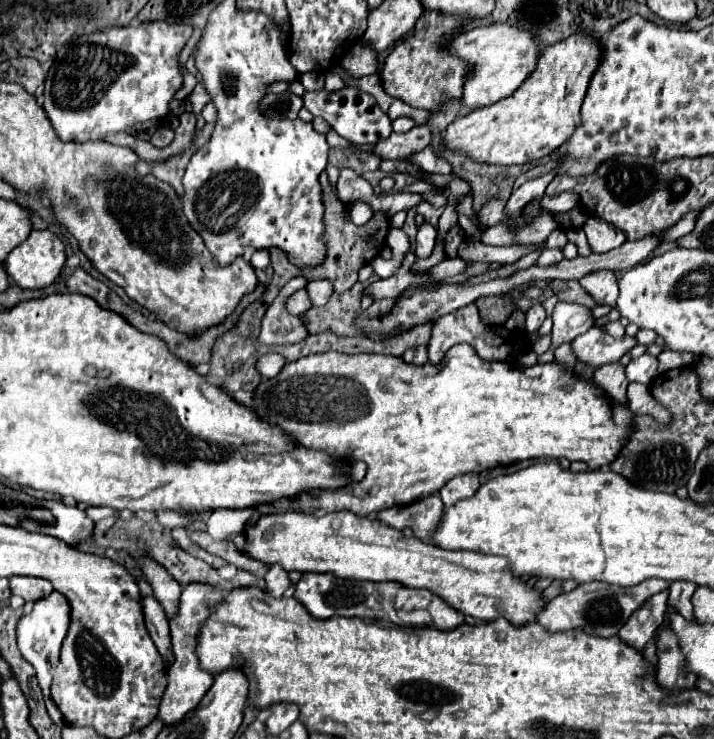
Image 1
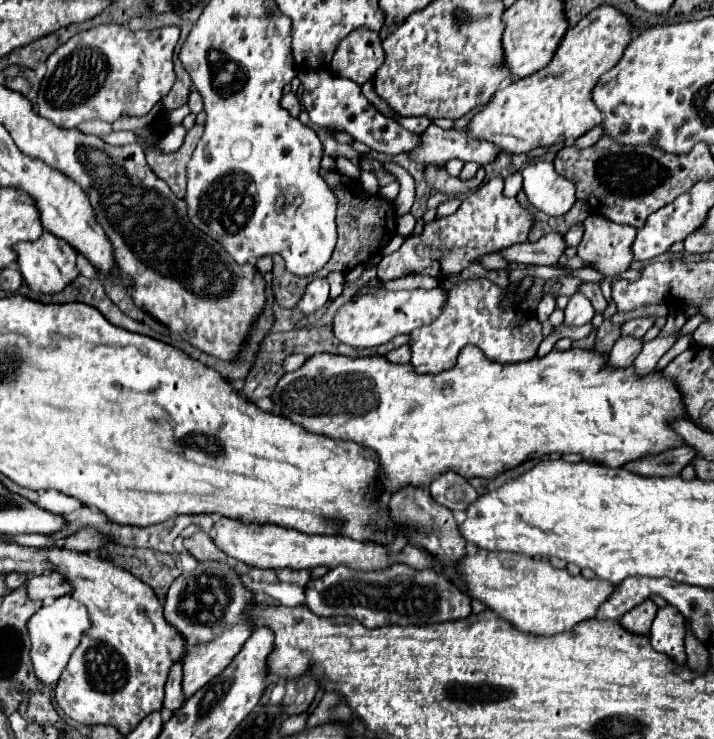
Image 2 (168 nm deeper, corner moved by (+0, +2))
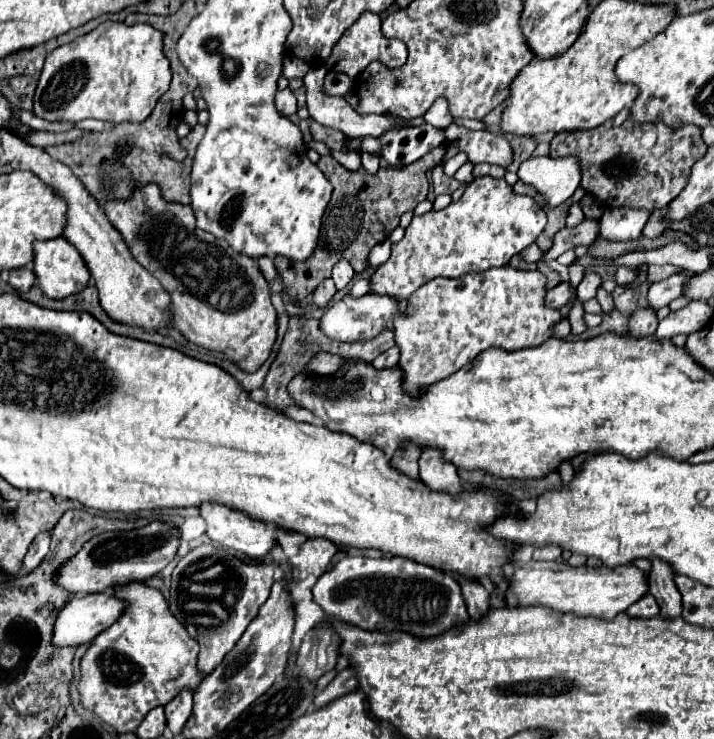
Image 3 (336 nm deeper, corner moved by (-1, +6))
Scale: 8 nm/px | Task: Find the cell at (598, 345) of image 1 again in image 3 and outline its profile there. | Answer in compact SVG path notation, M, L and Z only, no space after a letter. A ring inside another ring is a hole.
M685 271L685 273L679 273L679 275L673 275L661 283L655 283L649 287L649 293L647 293L647 303L649 303L649 309L653 311L659 311L661 307L667 307L673 299L677 299L683 291L683 283L693 275L693 271Z

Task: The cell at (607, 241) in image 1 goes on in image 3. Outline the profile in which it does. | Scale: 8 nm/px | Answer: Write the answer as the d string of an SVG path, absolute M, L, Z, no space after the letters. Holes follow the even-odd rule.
M607 209L599 219L599 237L605 241L633 241L649 219L643 209Z

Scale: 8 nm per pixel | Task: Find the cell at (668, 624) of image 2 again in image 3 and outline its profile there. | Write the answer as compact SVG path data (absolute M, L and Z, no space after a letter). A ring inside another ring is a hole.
M653 561L653 569L649 575L649 593L657 599L661 607L659 615L665 619L681 617L681 611L683 611L681 593L677 591L673 577L675 575L669 569L669 565L665 565L663 561Z

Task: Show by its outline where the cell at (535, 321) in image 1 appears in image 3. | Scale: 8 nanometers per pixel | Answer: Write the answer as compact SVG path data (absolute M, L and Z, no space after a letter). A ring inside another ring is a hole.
M561 281L557 287L553 287L553 289L547 291L545 305L547 305L547 307L553 307L553 309L559 309L559 307L563 307L563 305L569 301L569 297L571 297L569 283Z

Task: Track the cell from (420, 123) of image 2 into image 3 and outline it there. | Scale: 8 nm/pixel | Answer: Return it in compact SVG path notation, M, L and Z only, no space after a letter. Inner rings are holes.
M437 99L435 105L423 115L425 123L437 127L437 129L445 129L445 125L451 125L453 123L453 117L449 115L449 109L445 105L445 99Z

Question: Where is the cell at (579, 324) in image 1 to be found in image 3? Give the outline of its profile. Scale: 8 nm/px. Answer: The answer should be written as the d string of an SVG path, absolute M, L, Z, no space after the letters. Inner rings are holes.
M587 271L585 277L583 277L583 281L581 281L579 287L577 287L577 297L579 297L579 301L585 303L585 301L593 299L599 285L601 285L601 279L599 279L593 271Z

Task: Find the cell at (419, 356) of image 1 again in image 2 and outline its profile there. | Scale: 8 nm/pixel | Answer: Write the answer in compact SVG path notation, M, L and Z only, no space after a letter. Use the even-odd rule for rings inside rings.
M404 345L404 347L394 349L394 351L390 351L390 353L386 355L386 359L388 359L390 363L410 363L410 347Z

